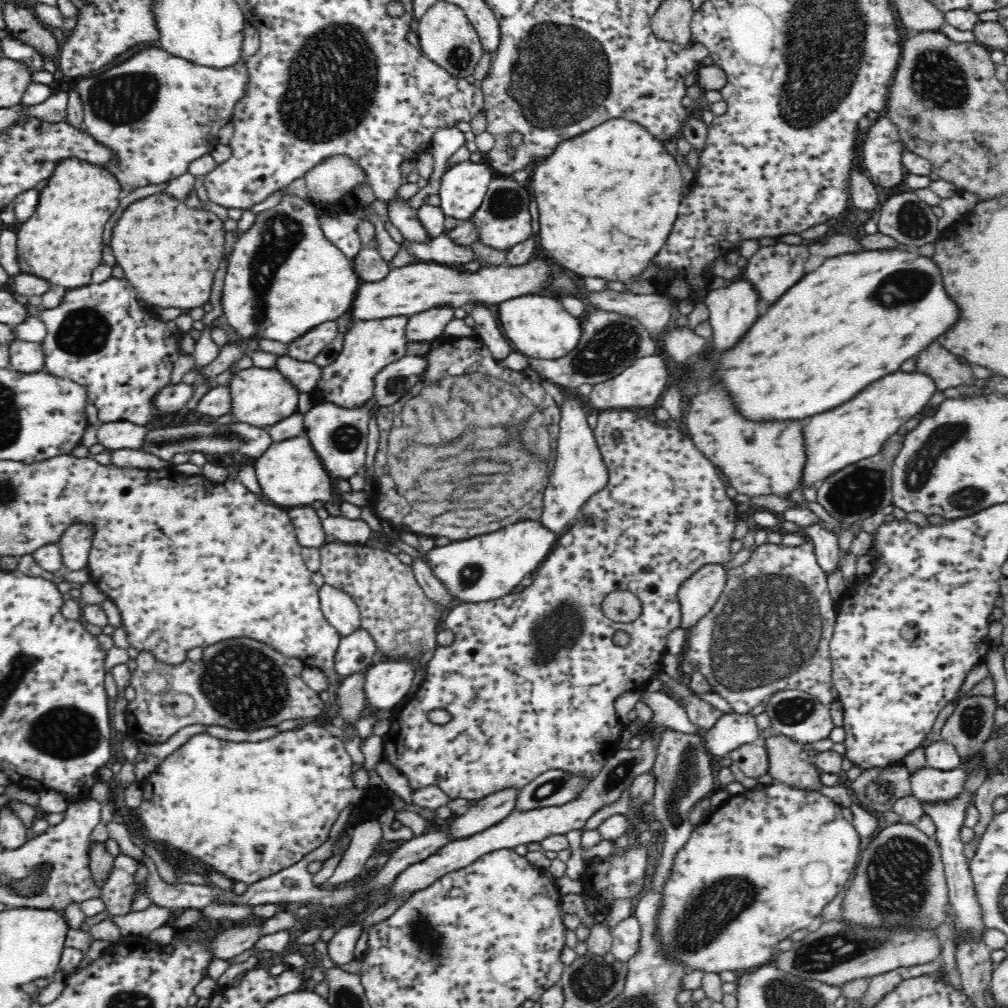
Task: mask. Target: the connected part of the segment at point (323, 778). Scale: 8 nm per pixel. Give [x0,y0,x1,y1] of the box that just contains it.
[137,722,369,884]

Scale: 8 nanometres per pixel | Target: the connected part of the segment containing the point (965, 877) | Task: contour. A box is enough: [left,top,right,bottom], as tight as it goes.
[920,790,985,941]

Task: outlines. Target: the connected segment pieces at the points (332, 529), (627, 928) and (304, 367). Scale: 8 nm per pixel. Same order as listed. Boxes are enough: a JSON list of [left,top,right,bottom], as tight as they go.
[[321,515,372,544],[611,917,641,963],[276,355,324,393]]

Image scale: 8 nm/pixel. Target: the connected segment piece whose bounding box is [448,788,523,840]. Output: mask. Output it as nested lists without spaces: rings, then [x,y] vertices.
[[[523,788],[498,790],[477,801],[475,806],[470,806],[466,813],[448,827],[450,837],[454,837],[454,840],[463,839],[502,822],[515,811],[522,790]]]

